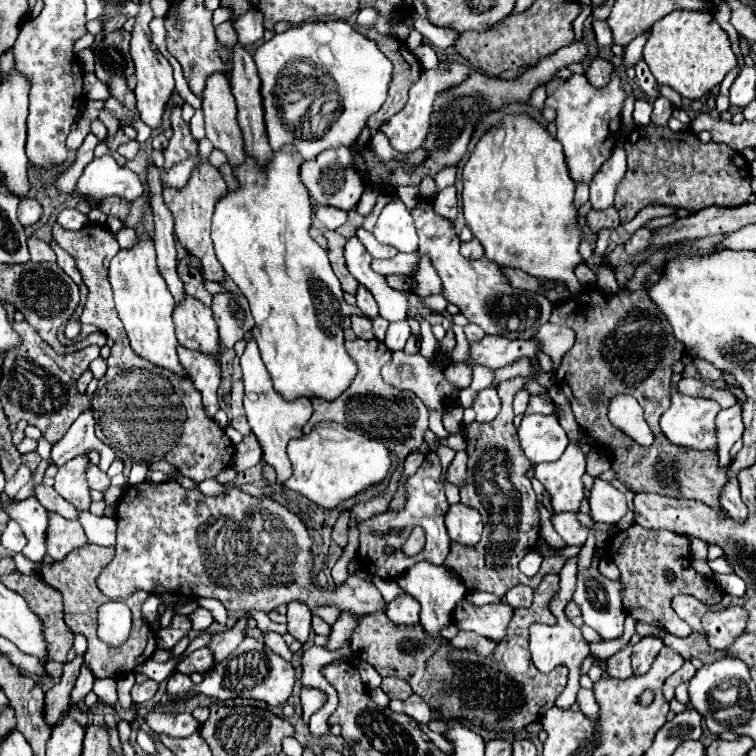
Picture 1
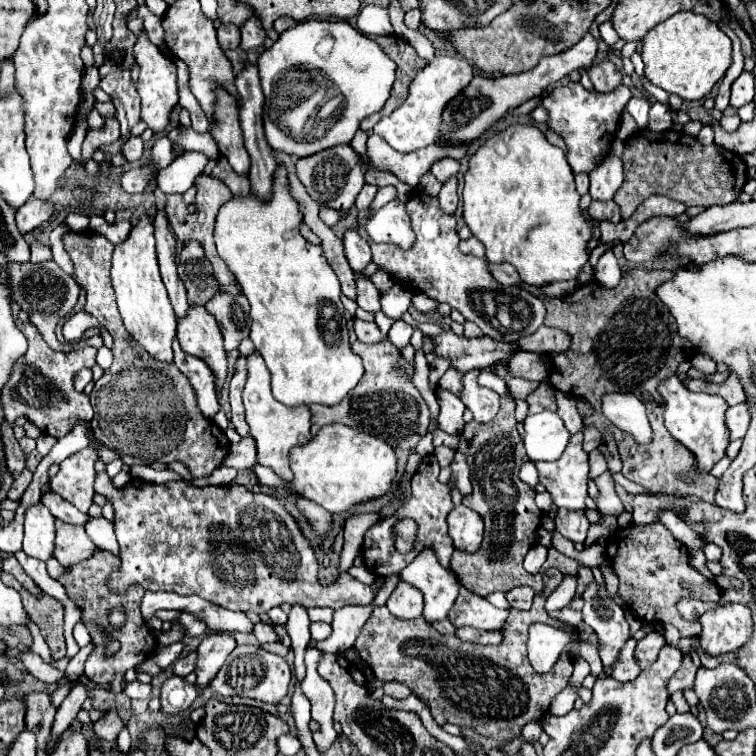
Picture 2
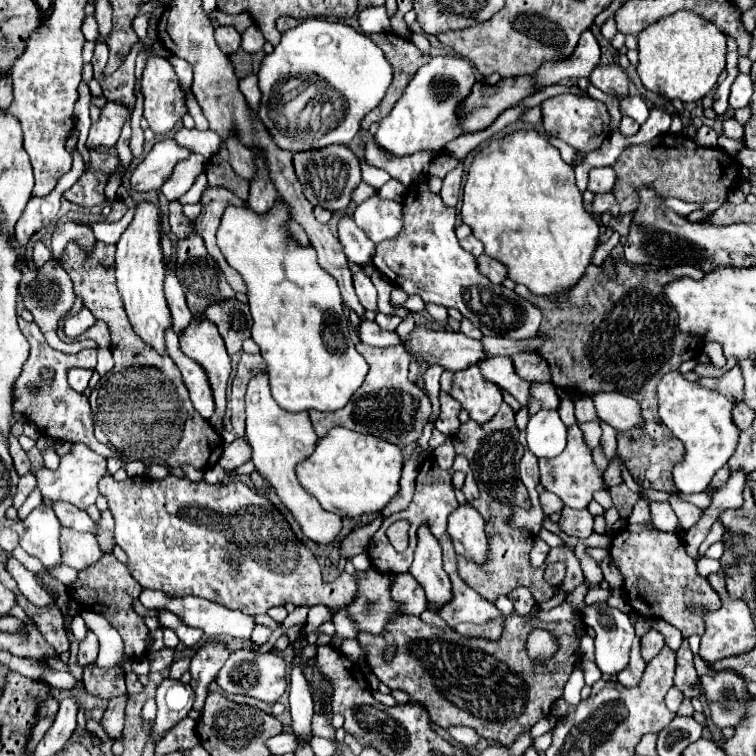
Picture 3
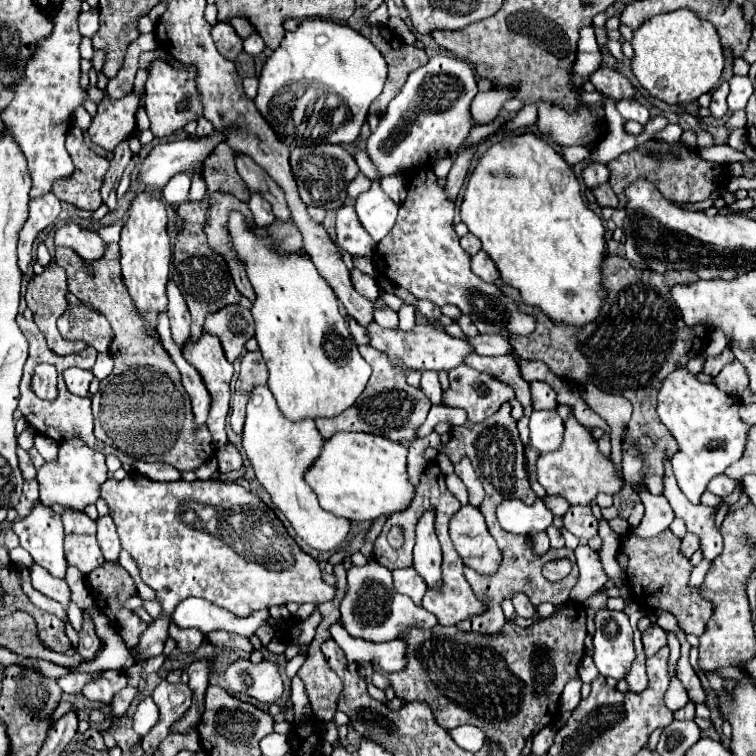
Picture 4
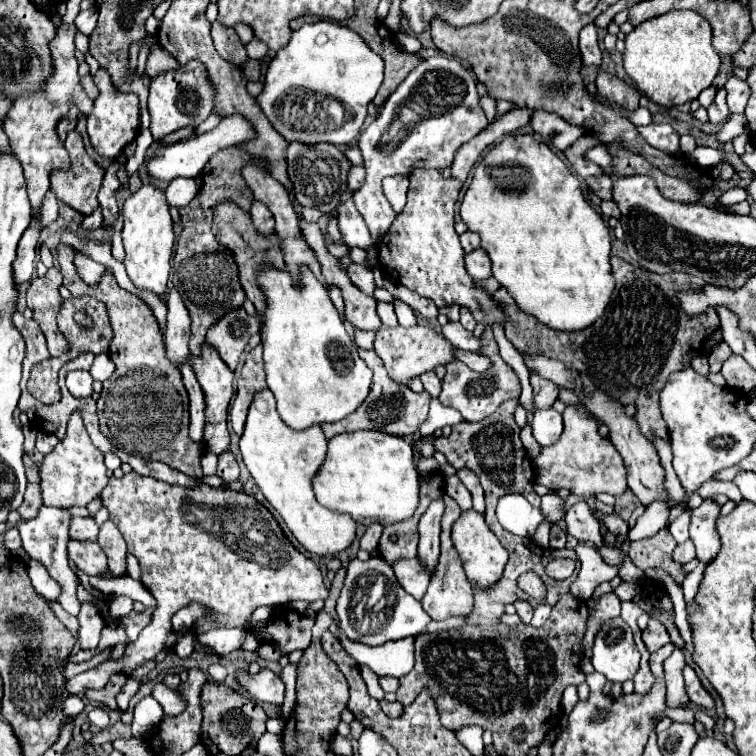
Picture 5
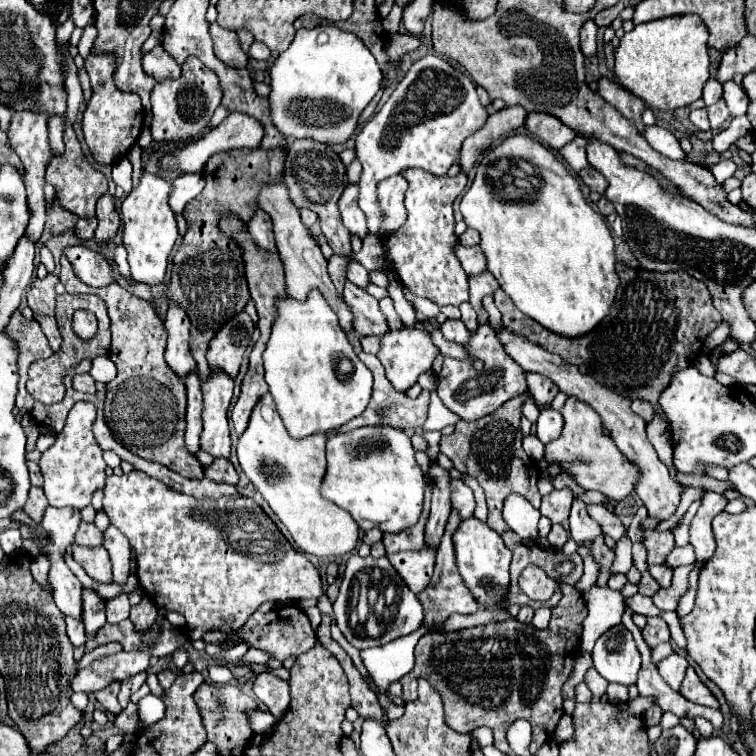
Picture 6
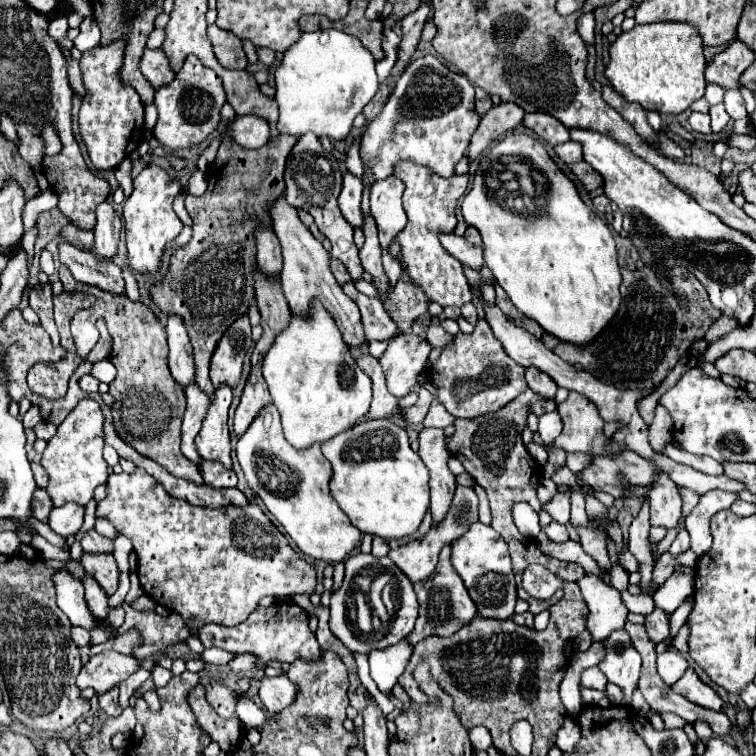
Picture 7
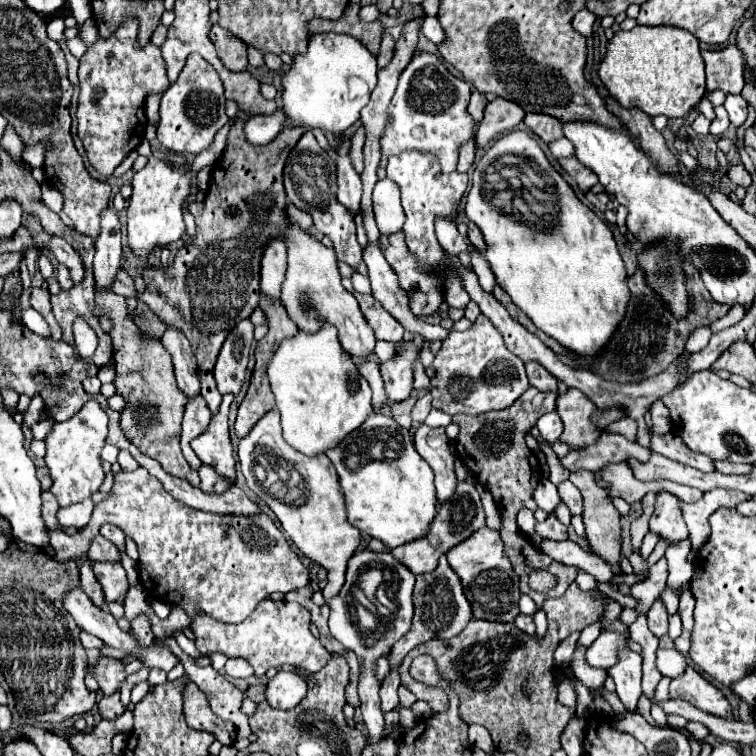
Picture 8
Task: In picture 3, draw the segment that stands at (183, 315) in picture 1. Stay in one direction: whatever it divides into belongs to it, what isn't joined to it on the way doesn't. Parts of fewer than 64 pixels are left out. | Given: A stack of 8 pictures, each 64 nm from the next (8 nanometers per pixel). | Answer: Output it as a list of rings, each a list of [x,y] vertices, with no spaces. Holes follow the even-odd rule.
[[[200,320],[200,324],[190,324],[188,332],[180,338],[180,348],[188,358],[196,360],[204,368],[216,402],[216,410],[208,422],[216,432],[222,432],[222,420],[226,412],[226,384],[232,372],[224,342],[220,340],[214,324]]]

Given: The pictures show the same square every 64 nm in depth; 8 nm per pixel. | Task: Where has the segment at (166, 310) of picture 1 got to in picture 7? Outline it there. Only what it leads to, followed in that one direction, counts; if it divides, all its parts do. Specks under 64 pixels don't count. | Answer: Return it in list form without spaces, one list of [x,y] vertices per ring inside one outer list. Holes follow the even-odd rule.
[[[146,166],[134,178],[134,192],[124,202],[124,226],[130,266],[140,274],[154,274],[160,268],[164,248],[182,232],[184,224],[176,216],[172,202],[182,192],[182,184],[160,166]]]

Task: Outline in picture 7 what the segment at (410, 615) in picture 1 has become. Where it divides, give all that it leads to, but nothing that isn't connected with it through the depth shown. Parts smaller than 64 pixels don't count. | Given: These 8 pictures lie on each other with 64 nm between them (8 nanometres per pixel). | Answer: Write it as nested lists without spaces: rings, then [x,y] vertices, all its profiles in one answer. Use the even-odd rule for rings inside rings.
[[[460,486],[456,488],[456,494],[454,494],[454,500],[452,500],[452,506],[446,514],[444,520],[440,520],[438,524],[432,524],[430,530],[416,538],[416,540],[410,540],[408,544],[396,548],[396,550],[390,550],[388,556],[392,558],[392,562],[412,580],[412,582],[420,582],[420,580],[426,580],[428,576],[432,576],[436,564],[438,564],[438,554],[444,546],[456,542],[460,536],[464,536],[468,532],[468,528],[478,522],[478,496],[474,492],[472,486]]]

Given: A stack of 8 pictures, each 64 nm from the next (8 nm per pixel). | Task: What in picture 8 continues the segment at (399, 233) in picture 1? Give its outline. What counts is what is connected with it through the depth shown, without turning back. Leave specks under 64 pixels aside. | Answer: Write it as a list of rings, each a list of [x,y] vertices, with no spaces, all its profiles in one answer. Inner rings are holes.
[[[416,52],[400,74],[398,90],[388,108],[388,124],[382,136],[382,154],[388,158],[402,150],[434,152],[440,158],[442,172],[456,170],[456,152],[472,136],[472,116],[468,114],[470,84],[452,76],[446,66],[428,52]]]

